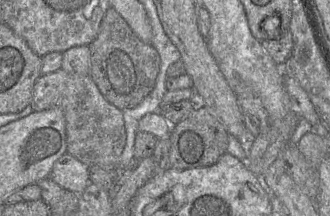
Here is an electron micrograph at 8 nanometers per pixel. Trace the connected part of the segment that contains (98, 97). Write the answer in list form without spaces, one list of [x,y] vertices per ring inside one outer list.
[[[62,68],[41,74],[34,85],[31,100],[33,112],[60,108],[66,121],[67,152],[87,166],[97,165],[105,170],[119,168],[126,133],[122,111],[109,103],[100,93],[90,75],[78,75]]]

